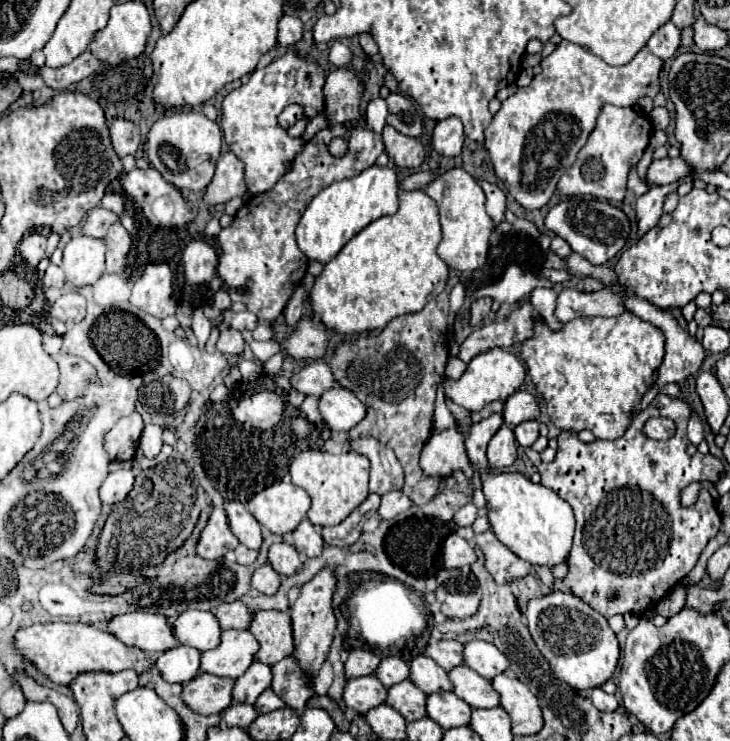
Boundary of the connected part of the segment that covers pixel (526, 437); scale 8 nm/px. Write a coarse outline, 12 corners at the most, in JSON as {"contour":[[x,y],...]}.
{"contour":[[539,422],[515,426],[517,442],[523,448],[539,438]]}

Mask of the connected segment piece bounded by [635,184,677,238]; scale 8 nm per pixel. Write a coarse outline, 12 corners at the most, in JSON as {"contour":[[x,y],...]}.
{"contour":[[677,184],[649,188],[637,198],[637,236],[657,226],[663,200]]}

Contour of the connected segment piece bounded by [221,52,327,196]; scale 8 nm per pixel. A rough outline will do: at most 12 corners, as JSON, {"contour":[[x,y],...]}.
{"contour":[[285,52],[223,100],[247,192],[275,186],[303,138],[277,116],[323,110],[325,68]]}

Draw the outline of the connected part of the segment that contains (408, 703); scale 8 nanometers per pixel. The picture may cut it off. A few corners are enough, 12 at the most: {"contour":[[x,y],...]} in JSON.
{"contour":[[411,680],[391,686],[387,704],[407,722],[427,716],[427,694]]}

